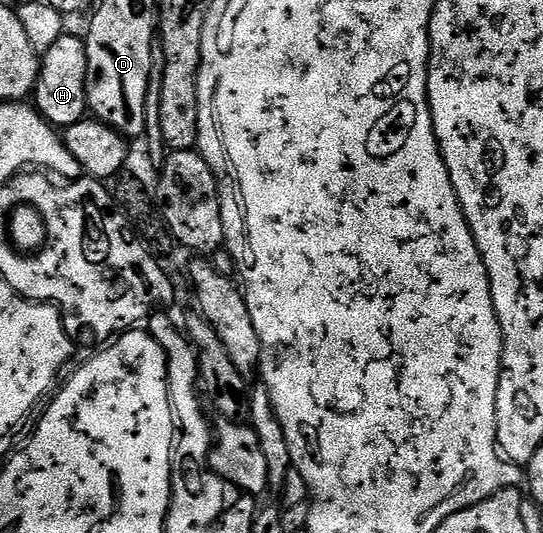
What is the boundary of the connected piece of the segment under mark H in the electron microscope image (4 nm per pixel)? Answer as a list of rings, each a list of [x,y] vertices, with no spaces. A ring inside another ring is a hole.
[[[64,34],[50,50],[43,54],[40,71],[35,82],[35,106],[42,116],[54,127],[68,128],[82,123],[87,107],[87,45],[82,37]]]

